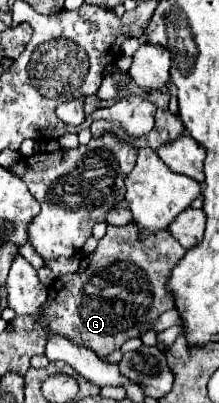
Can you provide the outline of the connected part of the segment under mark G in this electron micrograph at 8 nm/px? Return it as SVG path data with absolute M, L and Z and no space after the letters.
M136 224L126 226L108 226L108 232L102 240L98 240L96 250L90 254L90 262L82 262L78 272L72 276L60 276L48 288L46 302L46 324L56 334L62 334L82 346L92 348L100 358L118 350L130 336L138 338L140 332L152 328L152 322L170 308L174 308L174 300L166 292L166 282L170 270L176 262L186 254L186 248L178 246L168 230L158 230L150 238L140 238L140 228Z

